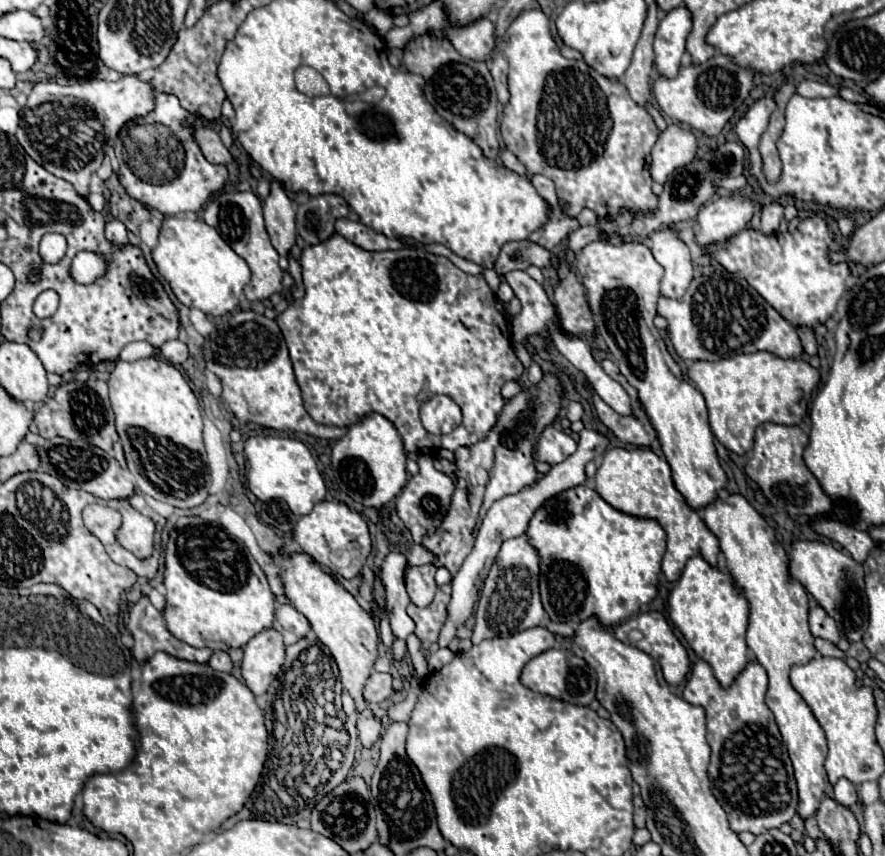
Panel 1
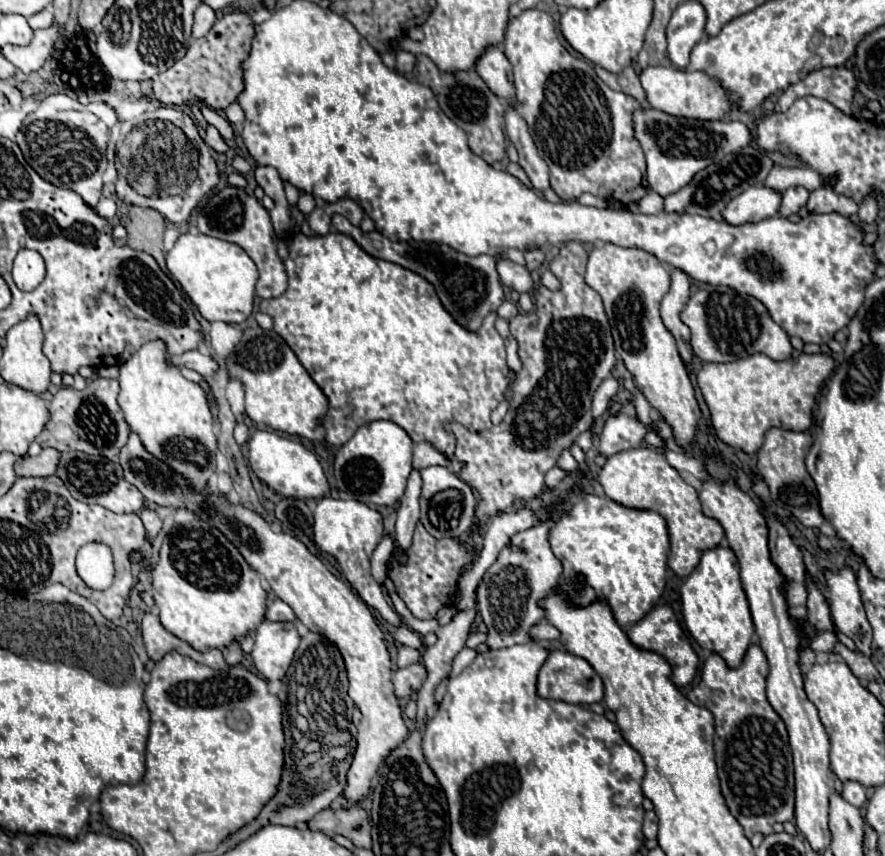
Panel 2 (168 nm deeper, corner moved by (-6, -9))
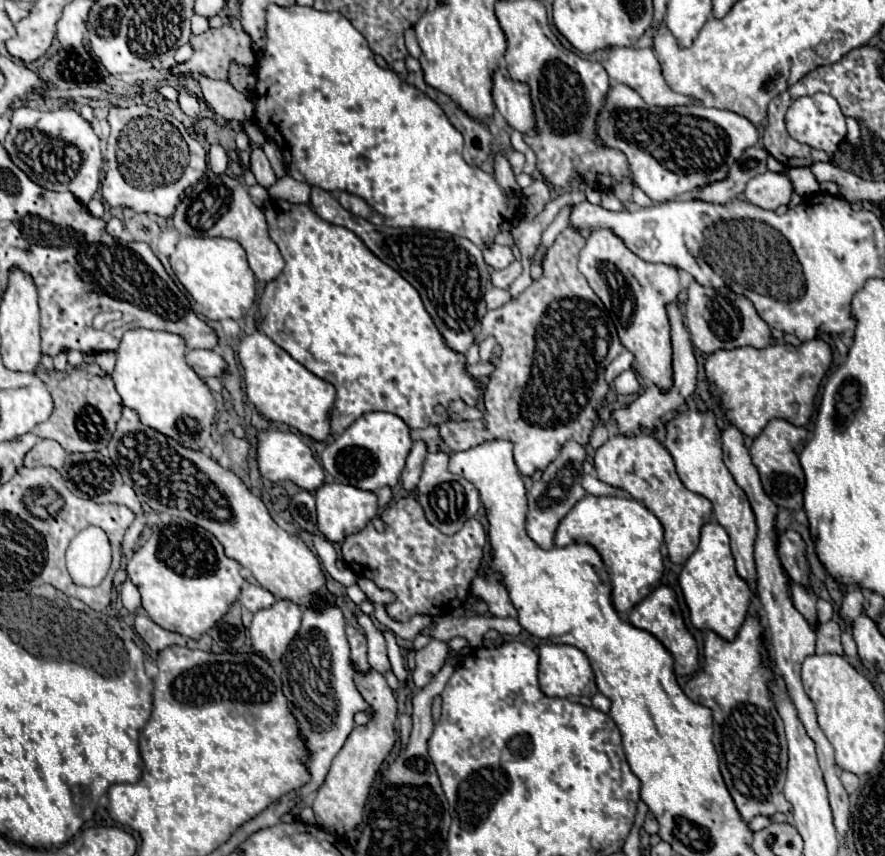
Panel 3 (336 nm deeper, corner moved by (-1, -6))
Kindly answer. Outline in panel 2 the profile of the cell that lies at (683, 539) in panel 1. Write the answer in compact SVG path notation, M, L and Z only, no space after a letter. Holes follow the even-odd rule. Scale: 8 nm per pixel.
M643 446L609 456L607 464L599 472L599 482L605 488L605 494L617 504L639 510L653 510L665 518L671 540L669 568L677 576L689 576L699 564L701 554L723 542L723 528L715 518L703 514L697 490L689 486L679 476L679 472L665 460L665 456L655 448Z

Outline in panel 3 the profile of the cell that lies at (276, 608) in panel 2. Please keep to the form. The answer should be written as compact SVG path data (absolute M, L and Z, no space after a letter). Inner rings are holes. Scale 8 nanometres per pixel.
M246 583L244 589L242 589L242 595L240 595L240 603L242 603L248 611L256 613L256 611L262 611L262 609L272 607L272 605L276 603L276 599L274 599L274 595L272 595L270 591L266 591L266 589L258 587L258 585Z

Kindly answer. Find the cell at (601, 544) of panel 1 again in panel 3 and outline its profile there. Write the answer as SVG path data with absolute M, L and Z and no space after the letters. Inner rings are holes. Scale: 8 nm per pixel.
M590 493L568 511L554 535L558 547L586 543L600 553L612 583L612 603L618 613L630 611L658 587L664 571L660 553L662 541L662 523L642 503L626 497L596 497Z

